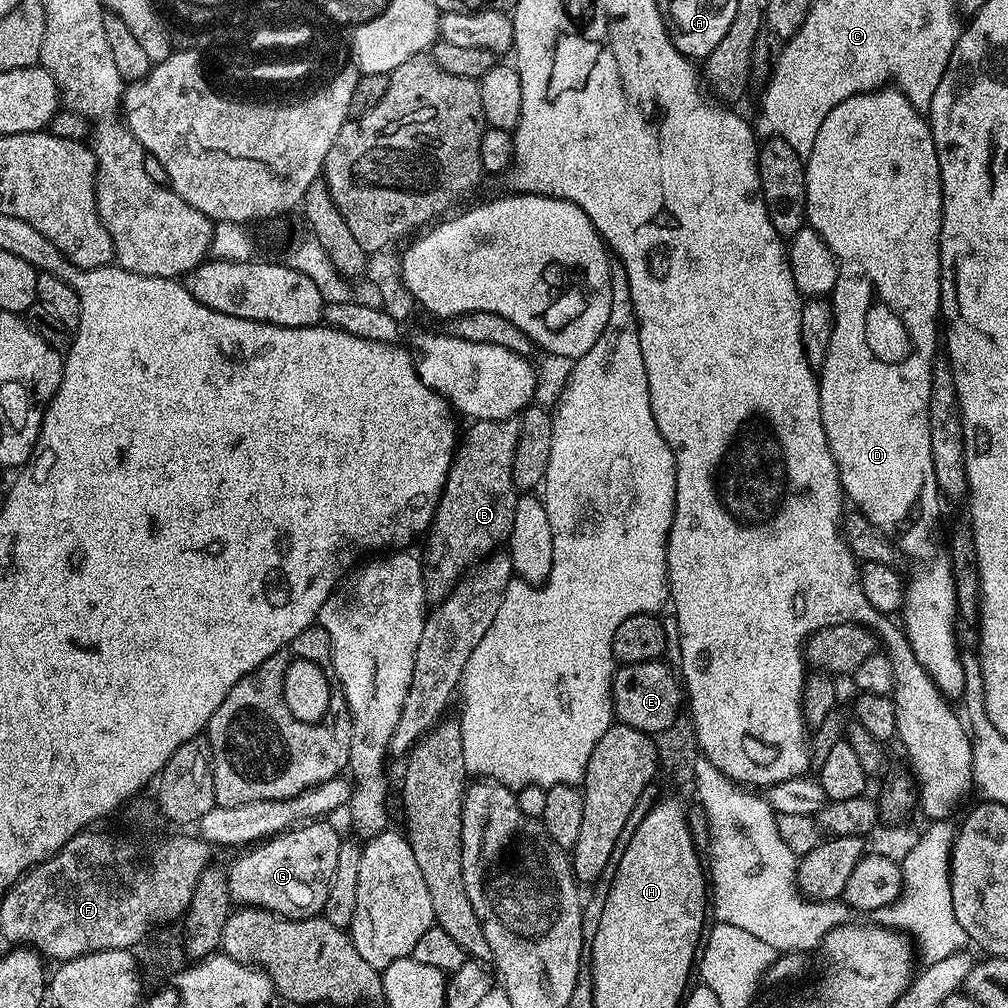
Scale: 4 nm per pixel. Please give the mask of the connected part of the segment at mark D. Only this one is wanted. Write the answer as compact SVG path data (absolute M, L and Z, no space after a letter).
M885 86L875 92L863 92L857 96L846 98L830 114L826 114L826 122L818 126L818 138L814 138L814 150L806 157L804 165L804 181L806 182L806 224L813 228L826 242L828 249L838 261L836 269L836 286L832 289L830 303L834 309L832 333L826 350L824 364L818 370L820 382L820 414L822 426L826 432L826 442L834 454L834 462L838 466L840 485L845 497L857 504L859 511L873 526L883 532L905 557L913 556L921 560L913 574L902 588L902 627L908 636L918 662L932 677L933 682L948 698L960 698L964 695L964 661L962 649L958 643L958 621L956 609L955 580L949 561L942 555L936 545L936 536L932 527L940 520L940 504L942 497L940 488L934 478L934 462L930 454L930 426L928 425L928 406L930 402L930 386L932 385L932 366L937 363L936 356L936 320L942 316L942 295L940 296L940 227L942 226L942 206L944 195L940 185L940 167L938 154L934 150L934 138L928 121L917 112L914 105L904 97L904 93L895 86Z

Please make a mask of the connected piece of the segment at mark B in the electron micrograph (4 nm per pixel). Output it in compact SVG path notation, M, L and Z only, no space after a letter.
M519 419L502 421L480 421L469 423L468 433L463 433L452 465L440 491L440 501L436 507L436 517L426 533L428 545L422 555L424 570L424 594L429 601L439 602L460 583L465 572L476 567L486 556L492 555L507 541L510 526L514 526L514 506L517 489L512 487L512 466L514 450L520 433Z

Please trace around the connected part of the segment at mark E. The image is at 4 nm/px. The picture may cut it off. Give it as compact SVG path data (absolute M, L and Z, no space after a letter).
M647 660L644 663L621 665L612 678L613 717L621 724L657 736L674 724L682 708L682 686L673 670L665 661Z

